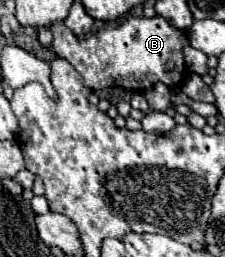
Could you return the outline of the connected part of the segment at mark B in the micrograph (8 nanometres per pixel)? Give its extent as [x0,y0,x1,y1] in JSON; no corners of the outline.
[48,17,188,91]

